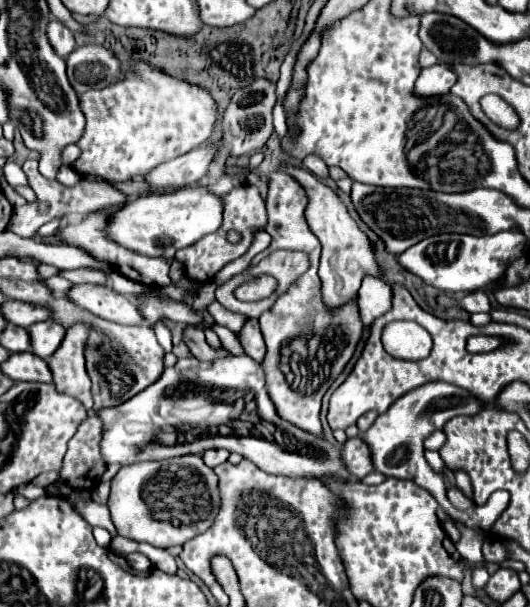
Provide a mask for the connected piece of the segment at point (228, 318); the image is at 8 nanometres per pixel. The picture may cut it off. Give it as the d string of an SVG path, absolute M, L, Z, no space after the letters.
M219 302L209 304L209 308L207 308L207 310L209 310L209 314L215 318L215 322L217 322L217 324L221 324L221 326L229 328L231 332L239 332L241 324L247 320L243 314L237 314L237 312L231 312L231 310L227 310L227 308L219 306Z

